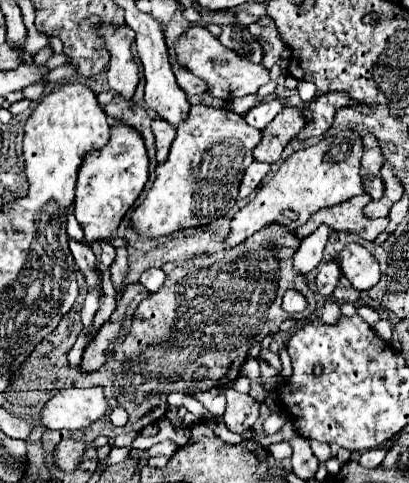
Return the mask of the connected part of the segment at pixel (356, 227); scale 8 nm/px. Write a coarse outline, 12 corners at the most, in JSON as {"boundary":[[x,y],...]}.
{"boundary":[[367,194],[323,208],[309,218],[297,238],[307,238],[321,224],[333,232],[351,232],[375,240],[387,218],[363,216]]}

